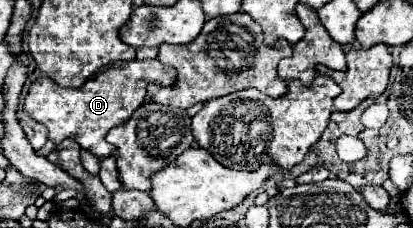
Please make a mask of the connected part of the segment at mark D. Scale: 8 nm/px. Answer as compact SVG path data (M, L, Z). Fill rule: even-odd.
M157 58L112 64L88 79L80 89L62 89L52 79L36 79L24 99L24 111L28 111L32 119L48 129L50 141L60 143L66 137L72 137L82 149L88 149L102 159L114 151L114 145L106 143L106 133L112 127L124 123L132 111L144 103L147 85L174 85L174 79L176 69L164 67Z

